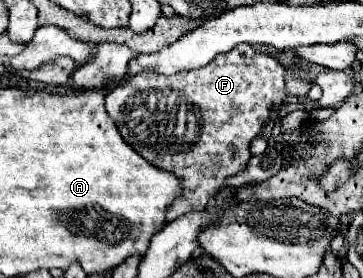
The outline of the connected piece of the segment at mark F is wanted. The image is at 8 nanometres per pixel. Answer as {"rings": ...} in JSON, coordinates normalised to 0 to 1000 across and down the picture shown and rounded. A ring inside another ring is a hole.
{"rings":[[[653,162],[636,191],[592,205],[554,248],[493,255],[482,270],[438,270],[427,255],[388,255],[377,277],[361,277],[350,299],[328,306],[295,342],[295,406],[322,450],[339,507],[366,529],[394,572],[421,601],[455,608],[499,644],[499,701],[460,745],[460,802],[488,781],[559,759],[581,701],[614,665],[614,651],[658,615],[669,615],[686,550],[686,514],[702,500],[730,442],[758,406],[763,378],[780,378],[791,356],[780,241],[747,198],[713,191],[691,162]]]}

